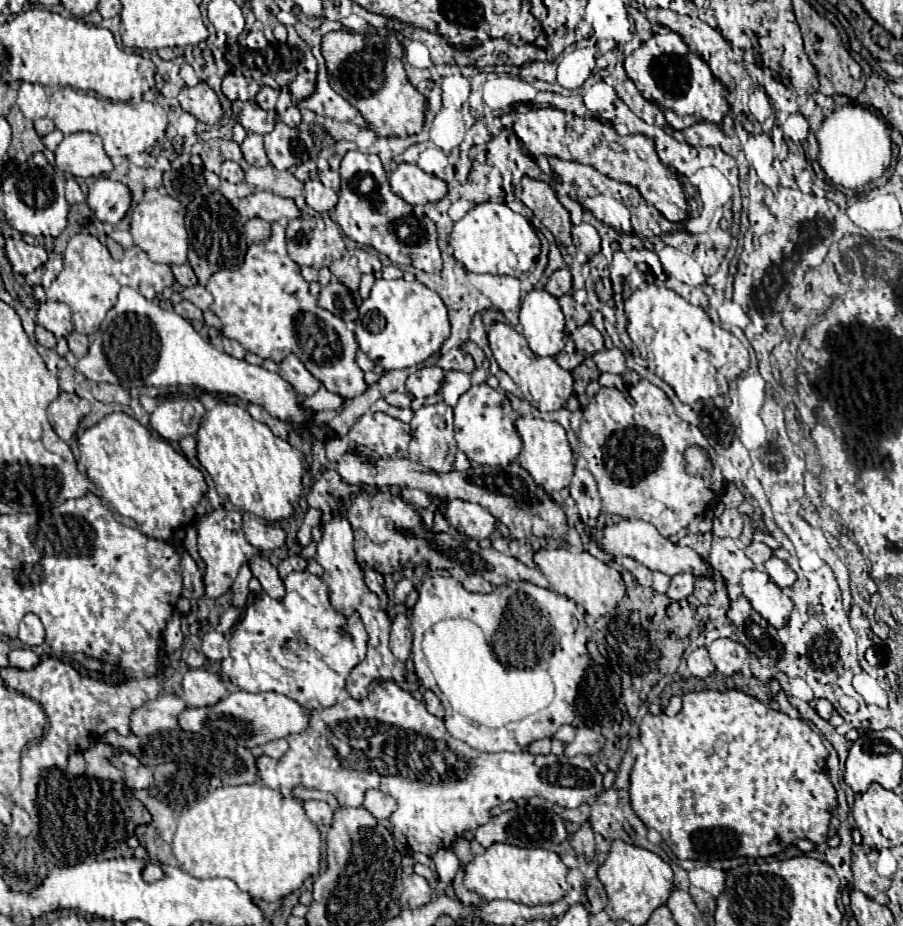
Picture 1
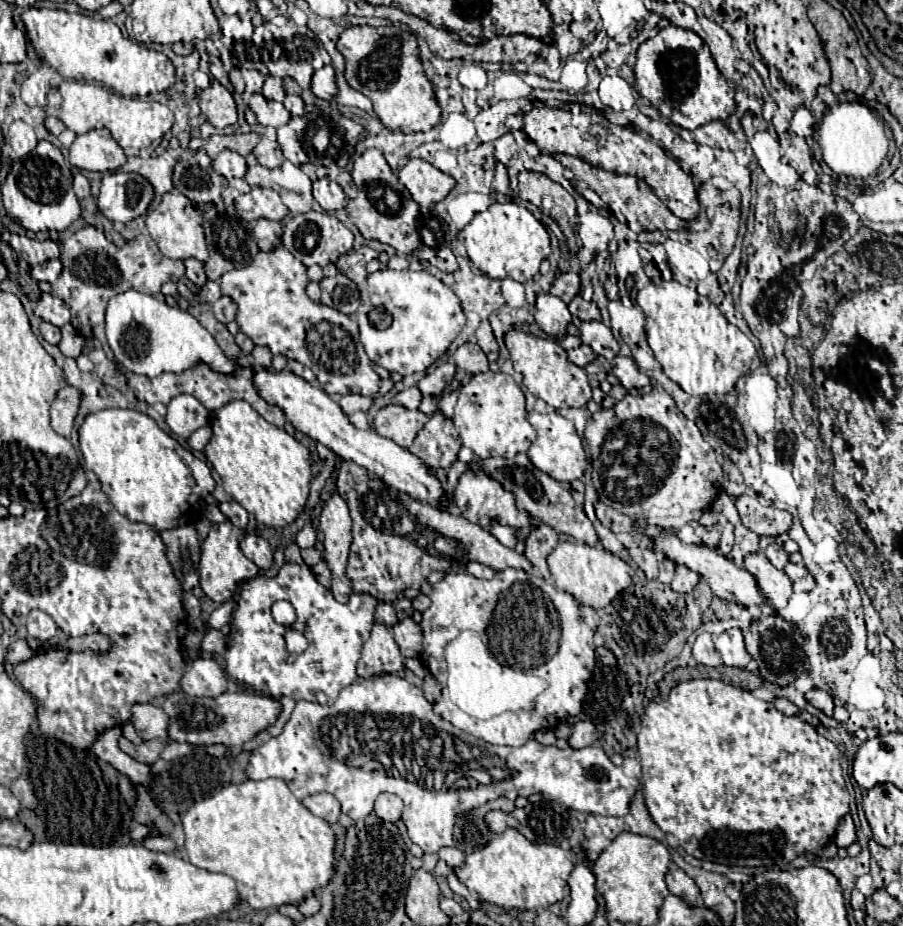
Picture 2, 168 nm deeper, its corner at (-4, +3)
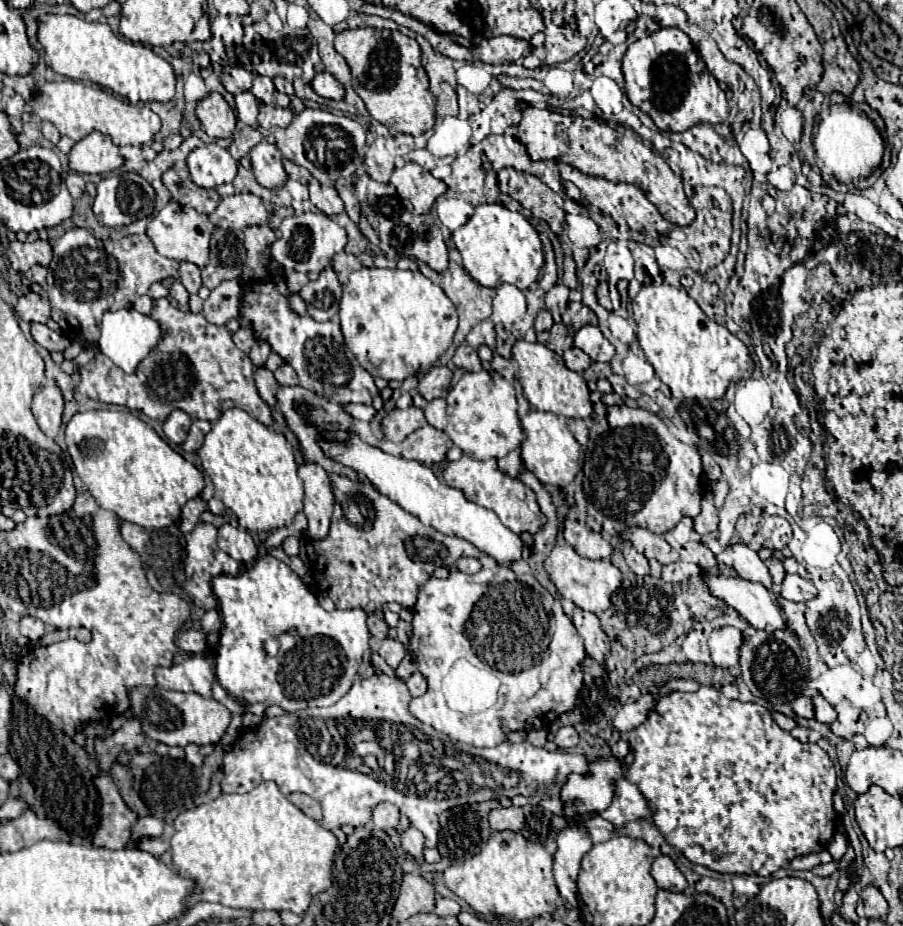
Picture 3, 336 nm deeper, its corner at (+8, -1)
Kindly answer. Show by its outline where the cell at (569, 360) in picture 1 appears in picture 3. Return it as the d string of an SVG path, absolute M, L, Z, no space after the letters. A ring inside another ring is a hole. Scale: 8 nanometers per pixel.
M569 348L569 350L563 354L563 362L565 362L565 366L567 366L569 370L581 374L583 370L589 368L591 358L587 358L587 354L583 354L583 350L579 350L579 348Z

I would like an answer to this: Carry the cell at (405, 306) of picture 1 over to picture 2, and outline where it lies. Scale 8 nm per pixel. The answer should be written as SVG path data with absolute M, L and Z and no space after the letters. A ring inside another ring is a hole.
M377 270L369 274L367 286L361 290L359 308L357 308L357 324L361 332L361 344L365 346L367 356L373 364L383 366L389 372L397 372L401 376L413 372L425 372L437 358L441 358L451 342L457 338L461 328L465 326L465 314L461 308L461 300L457 294L445 286L439 278L429 274L427 270Z

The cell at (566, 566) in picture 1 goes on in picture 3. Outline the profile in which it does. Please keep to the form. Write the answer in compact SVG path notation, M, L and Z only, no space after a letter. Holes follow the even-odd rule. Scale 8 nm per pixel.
M569 544L555 546L551 550L551 554L545 560L545 570L547 570L551 582L555 584L557 592L563 598L573 600L581 610L593 612L593 614L599 614L599 612L607 610L607 606L611 604L611 600L609 600L611 594L621 586L619 568L615 568L607 558L603 558L603 560L583 558Z

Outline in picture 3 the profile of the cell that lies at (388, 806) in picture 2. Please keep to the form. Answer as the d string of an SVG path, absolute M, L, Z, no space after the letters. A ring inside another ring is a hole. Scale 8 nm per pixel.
M381 802L375 806L373 810L373 824L381 830L391 830L395 828L399 822L399 808L395 804L389 804L389 802Z

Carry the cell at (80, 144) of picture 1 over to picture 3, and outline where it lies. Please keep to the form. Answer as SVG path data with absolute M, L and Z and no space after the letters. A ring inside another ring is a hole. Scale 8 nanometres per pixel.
M91 132L83 140L75 142L69 152L69 168L79 174L107 174L123 164L119 148L111 138Z

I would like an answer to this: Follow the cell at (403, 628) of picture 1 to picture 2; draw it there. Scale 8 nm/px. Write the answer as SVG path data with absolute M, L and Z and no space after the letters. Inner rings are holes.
M405 618L401 622L397 622L393 626L393 636L395 642L401 650L401 656L407 658L417 658L421 654L421 644L423 644L423 636L421 636L421 628L419 624L415 624L413 618Z

